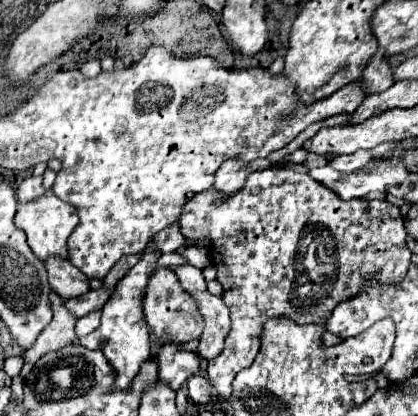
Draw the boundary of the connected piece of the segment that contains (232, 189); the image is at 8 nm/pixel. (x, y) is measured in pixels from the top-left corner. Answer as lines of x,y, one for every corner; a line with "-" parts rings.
260,159
252,163
224,161
224,165
220,165
220,169
216,171
216,181
214,181
214,187
218,187
222,193
222,197
216,199
216,203
224,203
228,197
232,197
232,193
236,193
240,185
244,185
244,177
248,177
248,173
264,171
268,167
270,167
268,159

